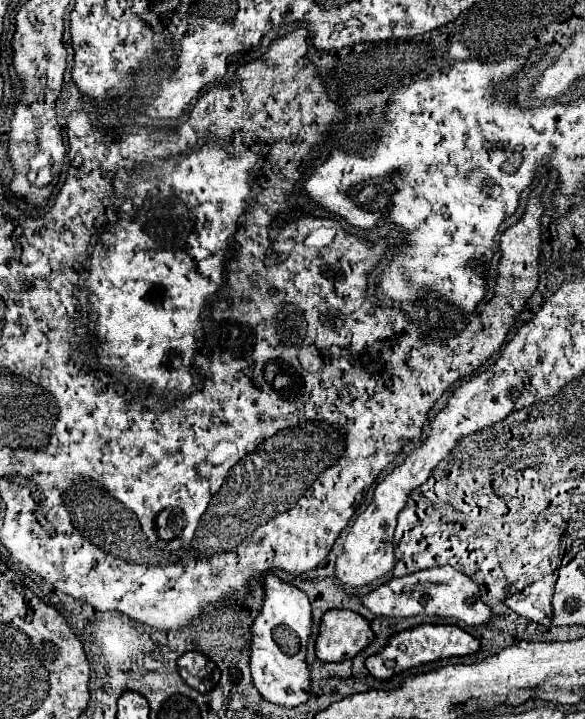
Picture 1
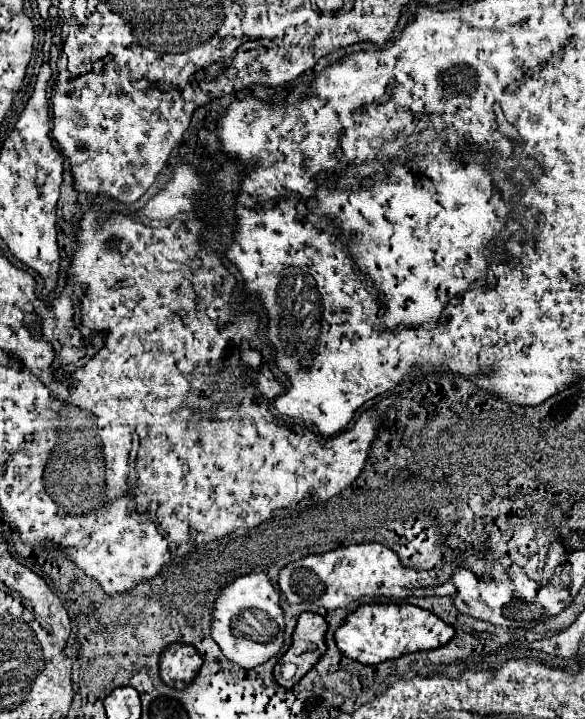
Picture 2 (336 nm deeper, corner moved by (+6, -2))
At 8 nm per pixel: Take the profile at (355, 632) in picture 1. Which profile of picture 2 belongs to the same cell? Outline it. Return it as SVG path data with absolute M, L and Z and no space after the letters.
M302 613L298 617L298 625L292 635L292 647L280 659L282 663L294 663L298 667L296 677L288 683L288 687L296 685L326 653L326 631L328 621L322 615Z

